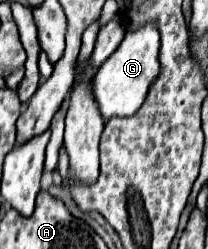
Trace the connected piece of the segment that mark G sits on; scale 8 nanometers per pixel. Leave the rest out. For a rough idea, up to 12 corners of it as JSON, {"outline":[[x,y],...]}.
{"outline":[[154,24],[128,30],[90,84],[104,120],[142,106],[160,72]]}

